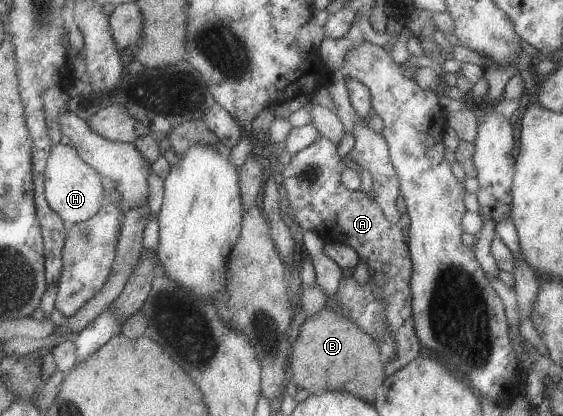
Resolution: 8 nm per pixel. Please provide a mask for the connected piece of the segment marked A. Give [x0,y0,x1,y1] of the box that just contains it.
[280,137,424,378]

